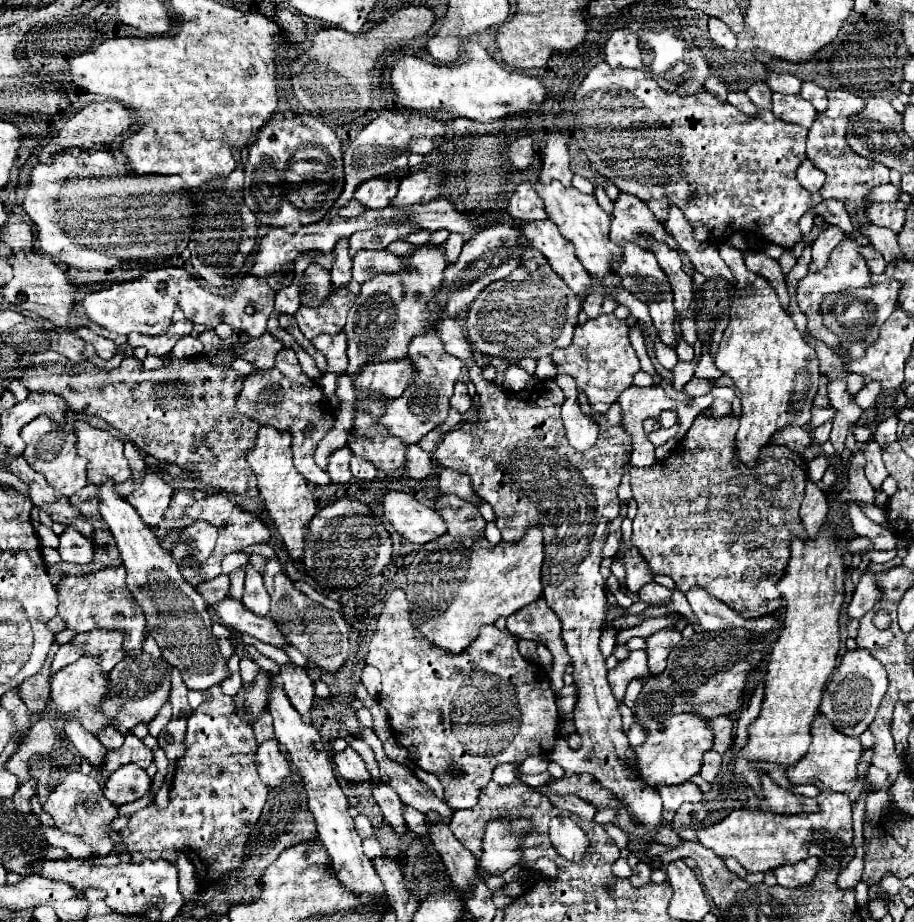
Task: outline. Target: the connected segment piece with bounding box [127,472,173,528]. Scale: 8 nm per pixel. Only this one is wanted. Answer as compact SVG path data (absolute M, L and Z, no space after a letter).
M149 472L143 484L131 496L127 496L127 502L131 502L131 506L139 512L139 516L143 516L143 522L147 526L155 528L161 522L165 510L169 508L171 494L173 486L165 482L161 476Z

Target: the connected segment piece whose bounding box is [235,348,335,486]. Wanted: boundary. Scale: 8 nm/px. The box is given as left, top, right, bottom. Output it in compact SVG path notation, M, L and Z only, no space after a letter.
M283 348L275 360L277 364L271 370L255 370L243 378L243 388L235 398L237 412L261 426L273 426L279 432L291 432L293 454L297 458L295 468L305 476L305 480L315 486L329 484L331 478L315 464L313 454L317 450L317 444L333 430L335 412L331 404L327 404L327 396L323 394L319 384L303 374L299 360L291 348Z

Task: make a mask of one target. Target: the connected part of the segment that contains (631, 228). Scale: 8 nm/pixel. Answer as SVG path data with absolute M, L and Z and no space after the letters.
M623 192L619 194L619 198L613 202L611 220L613 220L613 228L611 228L611 232L609 232L609 238L611 238L615 244L623 244L623 242L627 242L627 240L633 240L633 242L639 244L641 248L647 248L647 242L641 238L641 234L649 234L649 236L653 236L655 240L665 242L665 244L669 244L669 248L673 248L673 250L679 252L679 248L675 248L675 240L671 240L671 236L667 236L667 232L663 232L661 222L653 216L653 212L647 208L647 204L645 204L643 200L639 200L639 198L635 198L635 196L631 196L631 194L623 194Z

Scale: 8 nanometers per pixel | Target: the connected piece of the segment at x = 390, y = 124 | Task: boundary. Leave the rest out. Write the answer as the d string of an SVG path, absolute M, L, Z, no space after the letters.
M383 112L379 118L371 120L367 126L359 130L359 134L351 140L345 156L345 184L341 196L335 200L335 204L327 210L327 220L333 220L339 216L339 210L353 200L353 194L357 186L373 176L387 176L389 172L403 170L407 166L407 154L429 154L435 146L443 142L443 138L449 134L443 124L439 124L443 116L429 116L429 114L403 114L403 112Z

